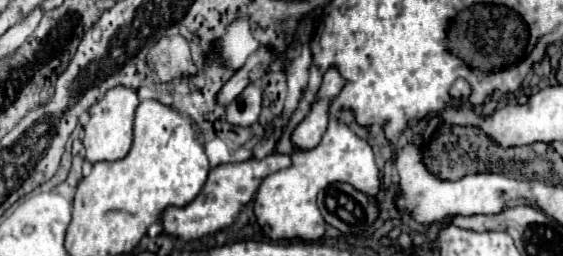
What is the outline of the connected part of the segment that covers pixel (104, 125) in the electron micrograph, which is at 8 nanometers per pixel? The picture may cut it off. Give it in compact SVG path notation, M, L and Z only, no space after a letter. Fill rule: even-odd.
M114 87L110 89L102 101L94 103L90 107L90 119L84 125L84 149L86 149L86 161L96 163L96 161L118 161L124 159L126 153L130 151L132 145L132 121L134 121L134 111L138 107L138 97L134 89L128 87Z

